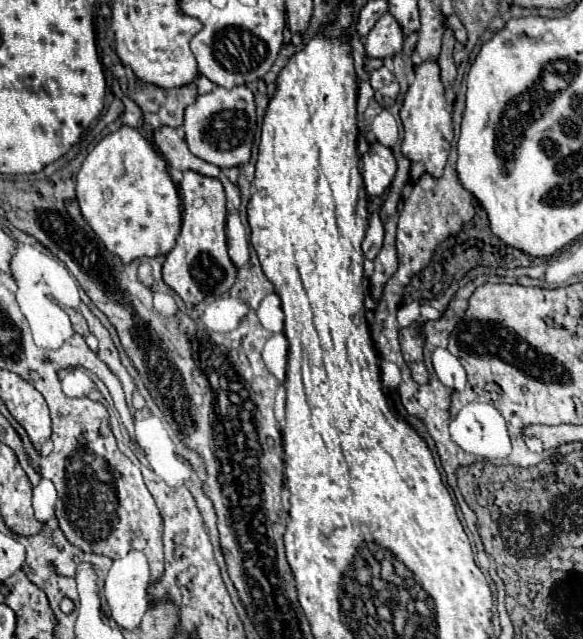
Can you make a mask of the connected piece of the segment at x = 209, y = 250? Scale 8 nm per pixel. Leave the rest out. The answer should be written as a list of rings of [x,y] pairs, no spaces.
[[[184,171],[180,181],[182,201],[184,201],[184,217],[182,217],[182,231],[176,241],[176,247],[168,253],[162,277],[164,283],[180,295],[184,305],[192,309],[208,295],[226,293],[236,277],[236,267],[228,257],[226,247],[226,197],[222,183],[212,177],[198,175],[194,171]]]

